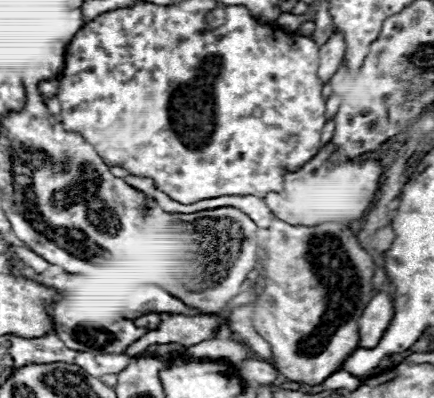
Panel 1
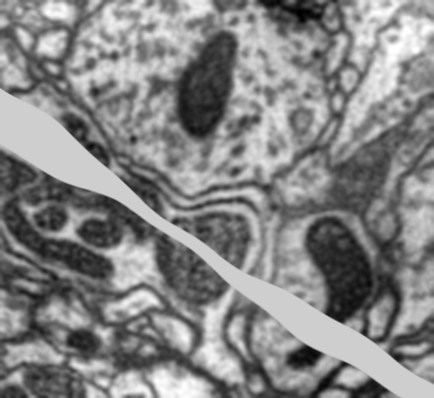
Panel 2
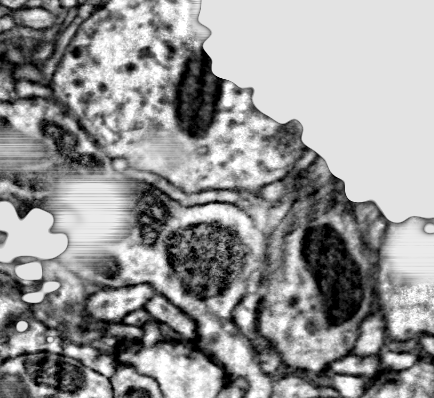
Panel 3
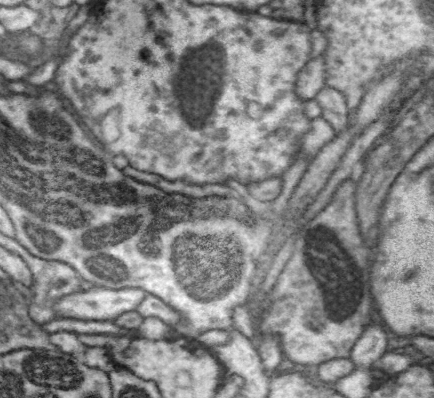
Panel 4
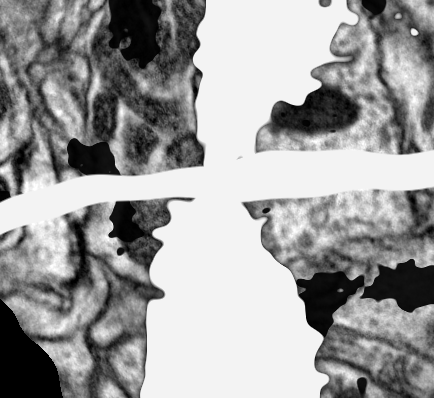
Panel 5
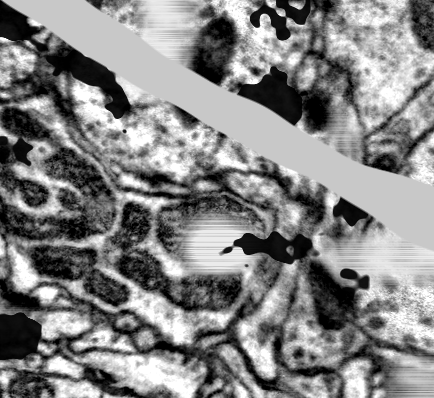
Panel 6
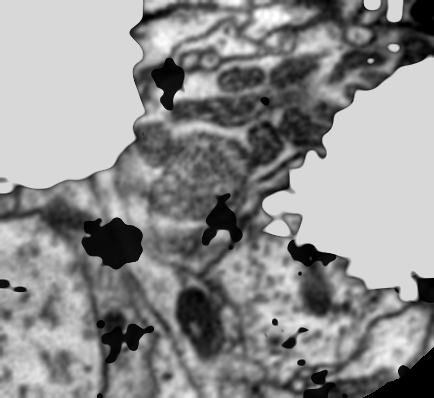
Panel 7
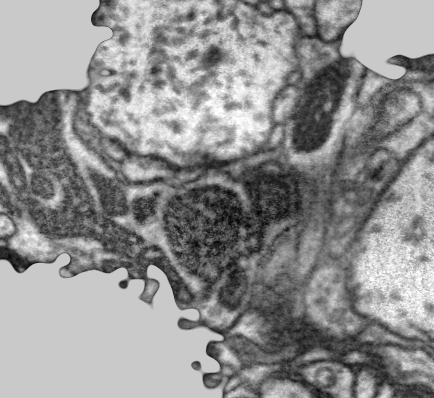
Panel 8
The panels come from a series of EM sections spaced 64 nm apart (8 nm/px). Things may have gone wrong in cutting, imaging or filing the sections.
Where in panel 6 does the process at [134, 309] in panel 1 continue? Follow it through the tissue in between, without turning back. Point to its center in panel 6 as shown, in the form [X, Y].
[56, 325]

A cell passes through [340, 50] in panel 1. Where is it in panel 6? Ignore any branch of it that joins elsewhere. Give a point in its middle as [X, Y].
[308, 76]

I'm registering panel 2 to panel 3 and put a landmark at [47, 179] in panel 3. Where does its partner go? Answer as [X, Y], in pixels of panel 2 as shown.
[36, 196]

